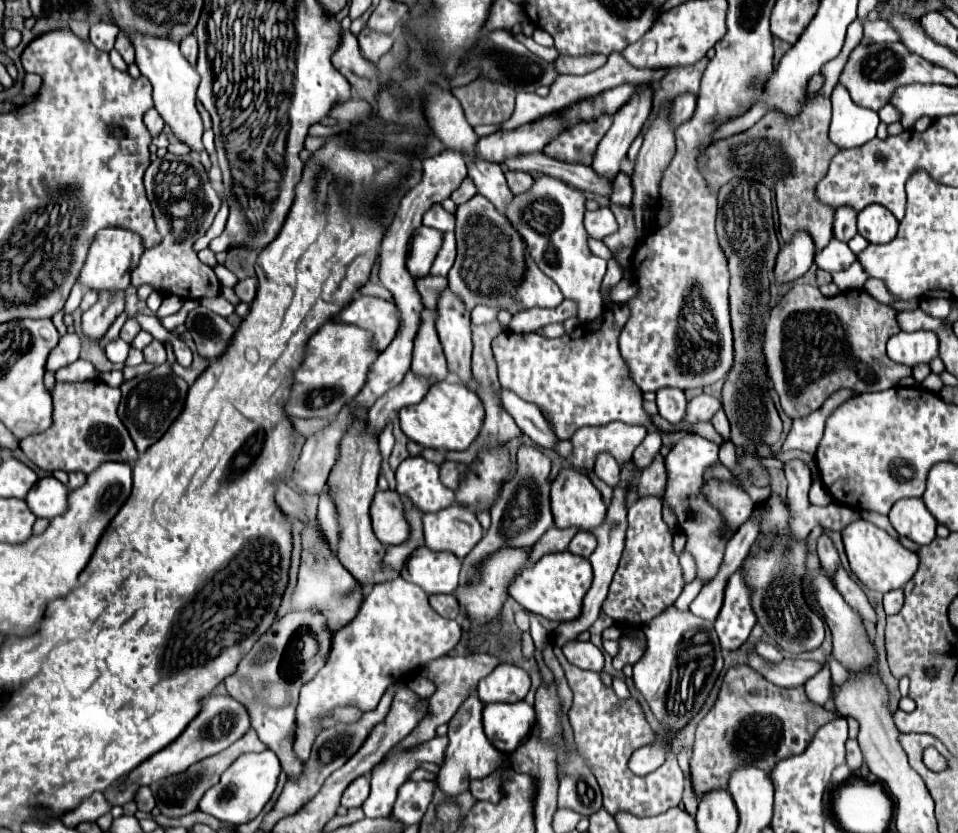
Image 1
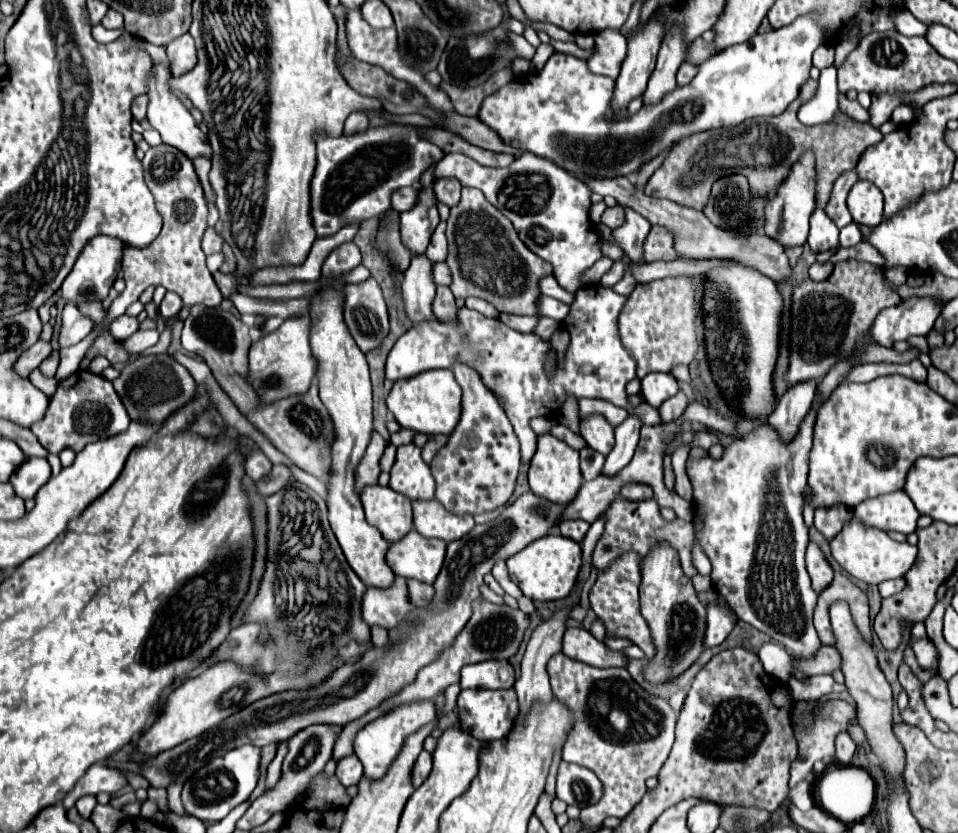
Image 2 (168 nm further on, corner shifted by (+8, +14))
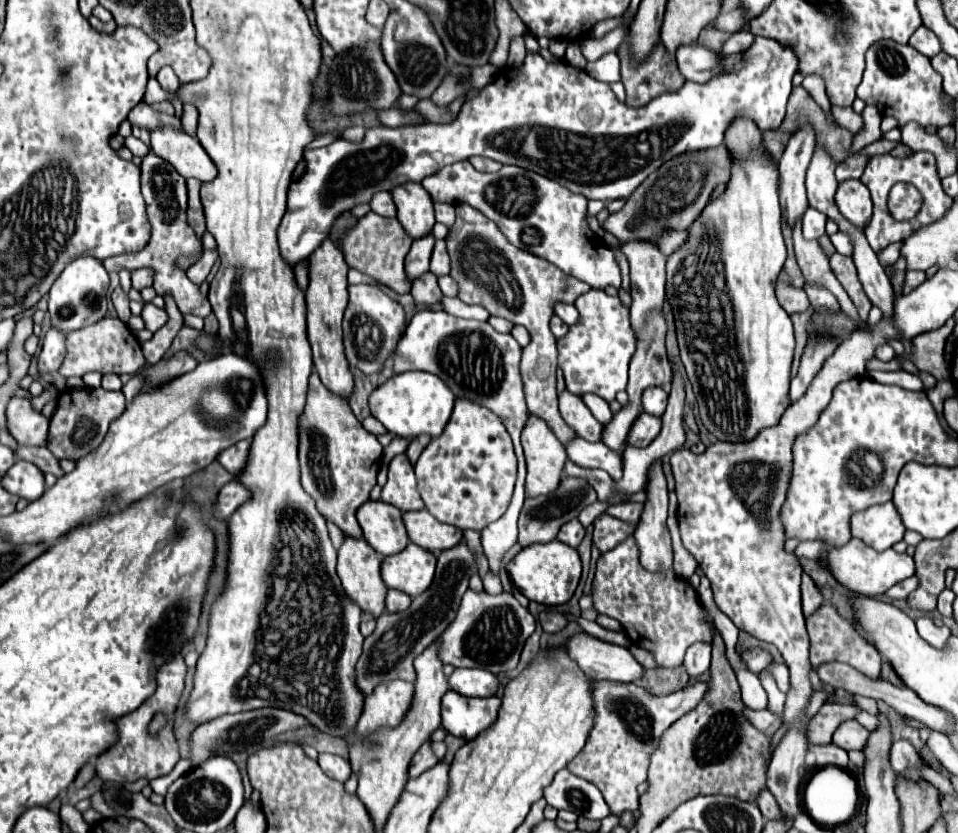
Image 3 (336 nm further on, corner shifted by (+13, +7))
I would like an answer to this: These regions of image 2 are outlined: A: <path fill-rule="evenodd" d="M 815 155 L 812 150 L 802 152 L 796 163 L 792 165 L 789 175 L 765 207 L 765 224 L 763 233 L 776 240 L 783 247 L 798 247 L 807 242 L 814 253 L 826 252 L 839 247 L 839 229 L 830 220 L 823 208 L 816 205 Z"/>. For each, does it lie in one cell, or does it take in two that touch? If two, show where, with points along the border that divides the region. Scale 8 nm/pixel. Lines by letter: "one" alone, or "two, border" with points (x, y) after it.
A: two, border (816, 205), (809, 216), (807, 241)

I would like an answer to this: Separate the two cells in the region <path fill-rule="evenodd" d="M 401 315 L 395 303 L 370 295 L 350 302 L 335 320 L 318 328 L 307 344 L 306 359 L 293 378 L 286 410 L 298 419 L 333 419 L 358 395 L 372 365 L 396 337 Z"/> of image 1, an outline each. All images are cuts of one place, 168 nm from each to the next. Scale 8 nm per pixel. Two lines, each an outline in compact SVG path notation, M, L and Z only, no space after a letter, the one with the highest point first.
M360 295L350 302L335 321L354 324L373 333L378 351L384 351L400 329L401 315L395 303L370 295Z
M335 320L320 326L309 339L306 359L294 374L286 410L298 419L335 418L364 388L379 354L370 330Z

